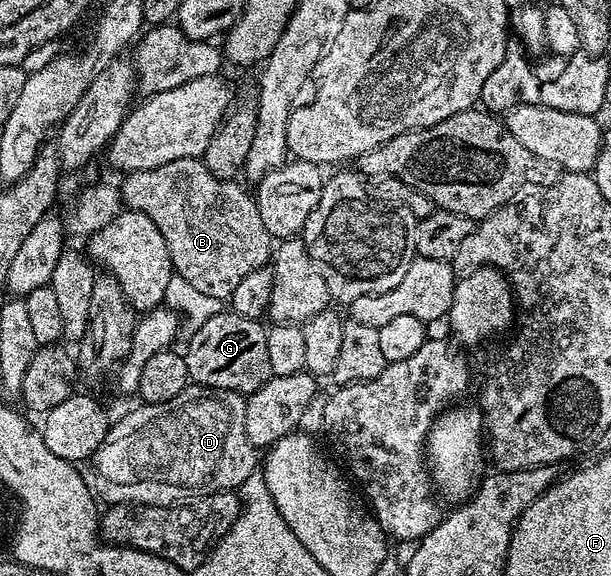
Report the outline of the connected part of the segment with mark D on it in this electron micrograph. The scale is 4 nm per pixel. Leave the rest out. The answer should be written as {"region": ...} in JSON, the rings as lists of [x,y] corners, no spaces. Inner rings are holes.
{"region":[[[190,385],[179,397],[171,397],[171,401],[137,405],[134,411],[127,412],[110,426],[109,436],[91,457],[93,475],[97,478],[96,494],[109,505],[146,503],[170,507],[172,503],[198,499],[216,491],[239,489],[259,467],[258,448],[247,437],[245,400],[246,396],[238,391]]]}

